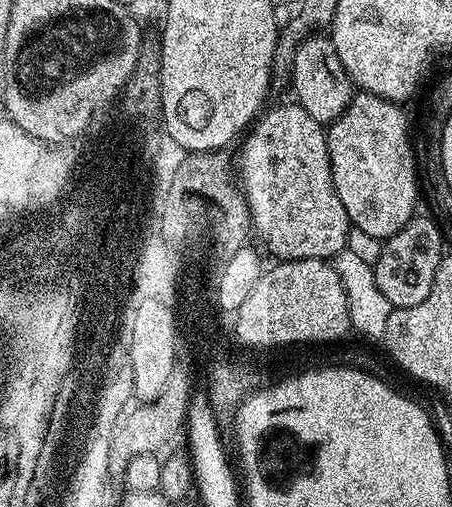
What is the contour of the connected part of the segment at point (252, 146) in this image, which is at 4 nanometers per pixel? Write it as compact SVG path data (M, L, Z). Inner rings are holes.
M290 103L283 104L280 108L268 107L250 129L251 137L248 138L239 160L237 156L237 183L242 188L251 211L254 235L259 235L260 242L275 255L276 261L305 258L330 261L338 252L346 249L353 225L349 214L345 214L345 206L341 206L341 198L337 198L337 186L333 186L333 170L329 162L324 125L309 118L309 114L305 114L299 103Z

